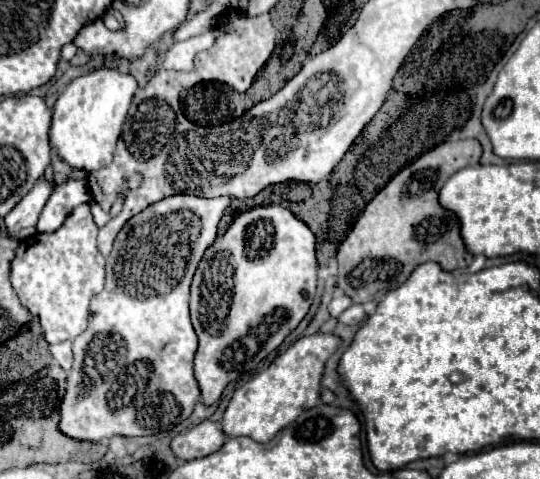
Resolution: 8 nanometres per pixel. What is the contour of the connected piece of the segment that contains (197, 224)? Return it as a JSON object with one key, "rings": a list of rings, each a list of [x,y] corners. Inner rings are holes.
{"rings":[[[175,194],[147,206],[119,230],[107,258],[105,288],[93,296],[89,306],[89,326],[73,342],[75,362],[61,404],[59,428],[63,428],[63,434],[91,442],[101,442],[115,434],[151,436],[171,432],[191,416],[193,406],[201,398],[201,390],[193,372],[197,334],[189,318],[189,286],[203,252],[217,238],[217,226],[229,204],[231,198],[227,196],[199,198],[191,194]],[[167,394],[173,400],[151,400]]]}

